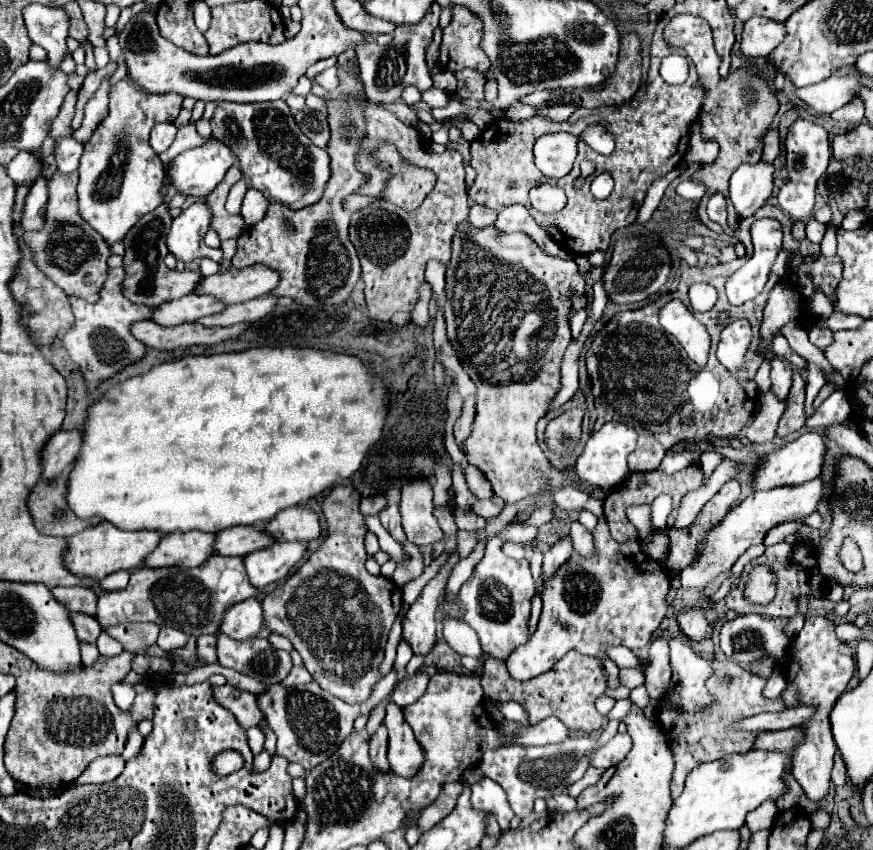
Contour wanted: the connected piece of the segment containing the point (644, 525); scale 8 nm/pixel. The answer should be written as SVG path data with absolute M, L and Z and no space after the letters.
M630 506L626 510L628 518L632 520L632 524L640 530L640 538L646 538L652 534L652 524L650 524L650 506Z

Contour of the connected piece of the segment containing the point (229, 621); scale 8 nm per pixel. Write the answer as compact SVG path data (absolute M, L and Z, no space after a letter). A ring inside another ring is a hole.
M248 598L232 606L232 610L228 610L228 614L224 616L224 626L220 626L220 632L228 634L234 640L252 640L260 632L262 624L264 614L260 602L256 598Z

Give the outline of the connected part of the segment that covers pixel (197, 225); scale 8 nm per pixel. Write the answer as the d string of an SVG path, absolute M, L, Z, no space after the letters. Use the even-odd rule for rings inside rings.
M194 202L178 218L174 218L168 234L168 250L176 256L176 260L192 262L204 256L216 262L222 260L220 250L212 250L202 242L206 230L210 228L210 222L212 210L206 202Z

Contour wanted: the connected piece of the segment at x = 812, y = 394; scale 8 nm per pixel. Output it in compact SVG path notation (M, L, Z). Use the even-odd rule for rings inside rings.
M808 364L808 384L806 384L806 406L808 406L808 416L812 416L814 408L812 408L812 400L816 398L816 394L820 392L820 388L824 386L824 372L820 366L816 364Z

